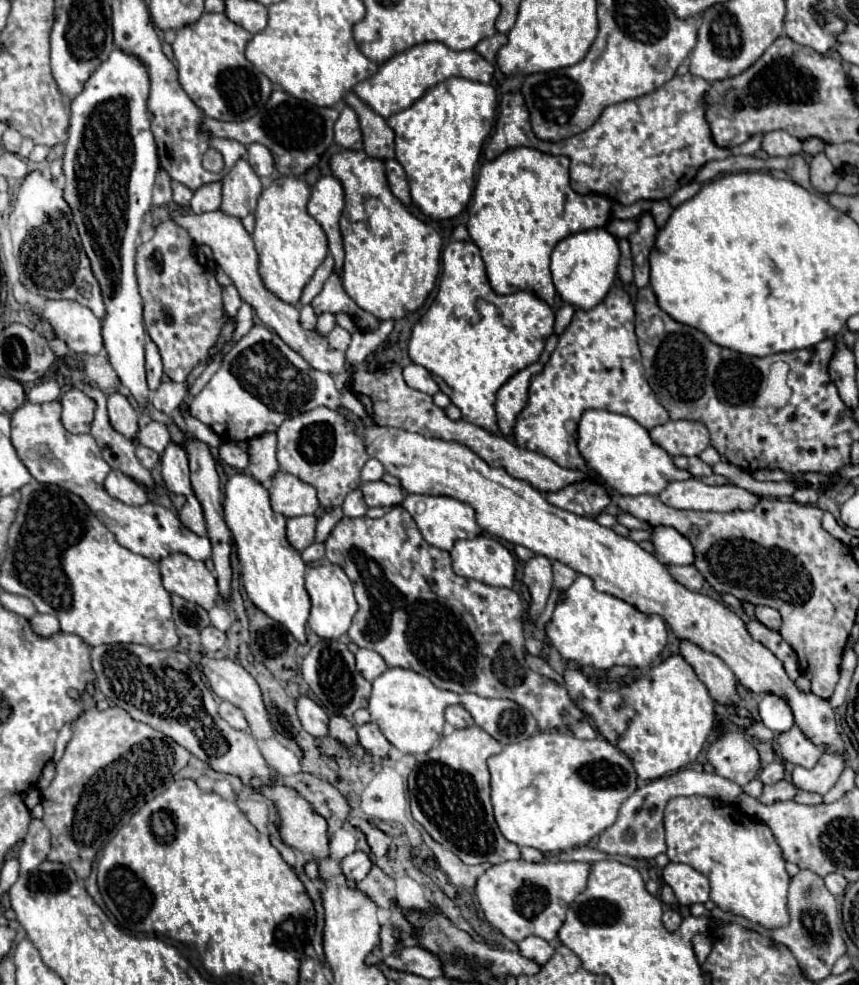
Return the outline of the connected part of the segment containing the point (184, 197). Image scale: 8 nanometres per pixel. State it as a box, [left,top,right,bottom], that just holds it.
[171,180,193,208]

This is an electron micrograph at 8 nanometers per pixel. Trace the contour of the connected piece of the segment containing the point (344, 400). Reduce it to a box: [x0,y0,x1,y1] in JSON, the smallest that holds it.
[341,392,373,426]

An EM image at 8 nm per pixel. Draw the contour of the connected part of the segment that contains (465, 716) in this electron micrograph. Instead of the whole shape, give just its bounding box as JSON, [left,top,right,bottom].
[445,704,473,728]

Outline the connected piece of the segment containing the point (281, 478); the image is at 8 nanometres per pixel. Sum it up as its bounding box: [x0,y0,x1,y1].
[269,472,319,518]

